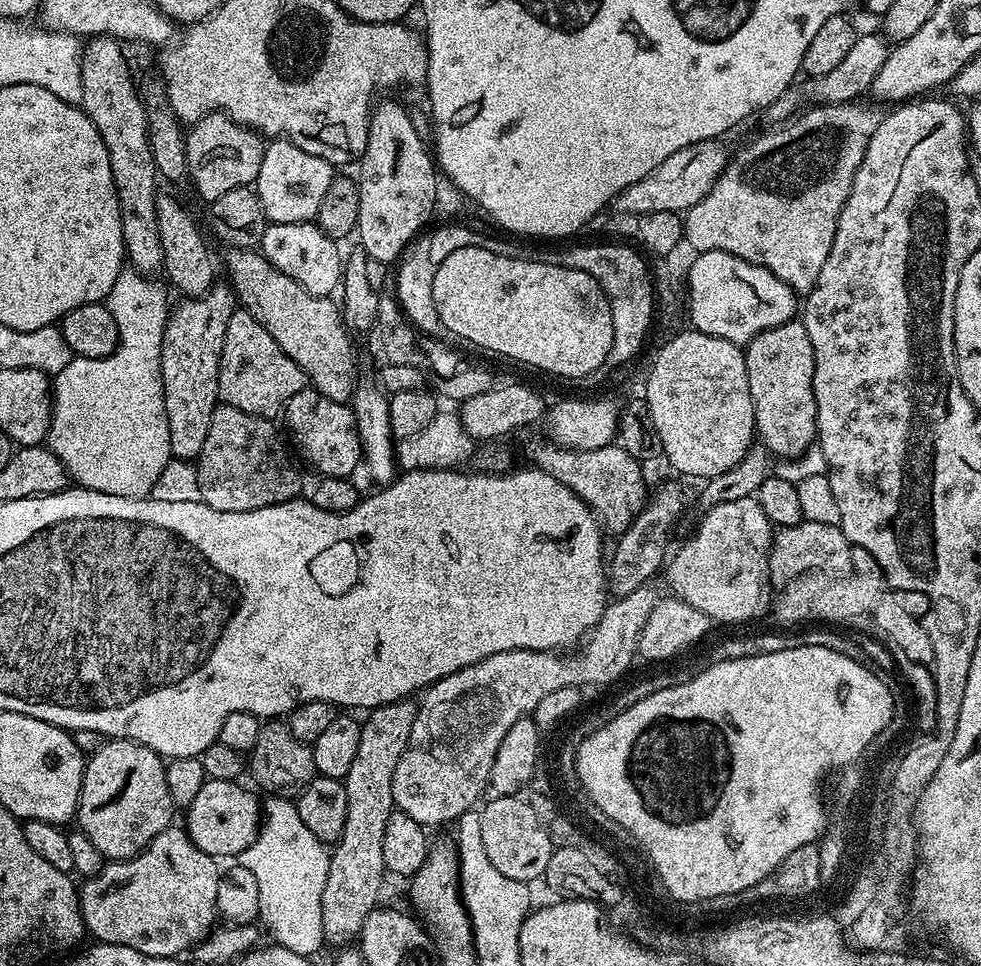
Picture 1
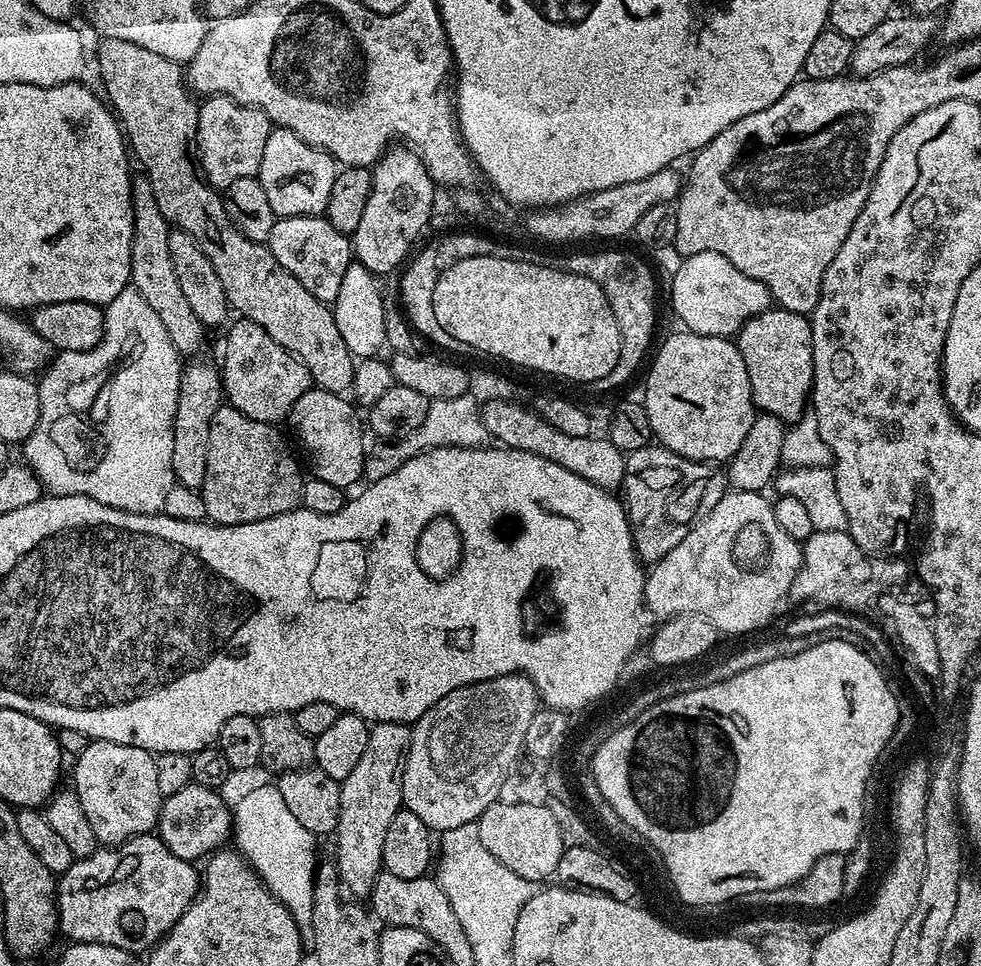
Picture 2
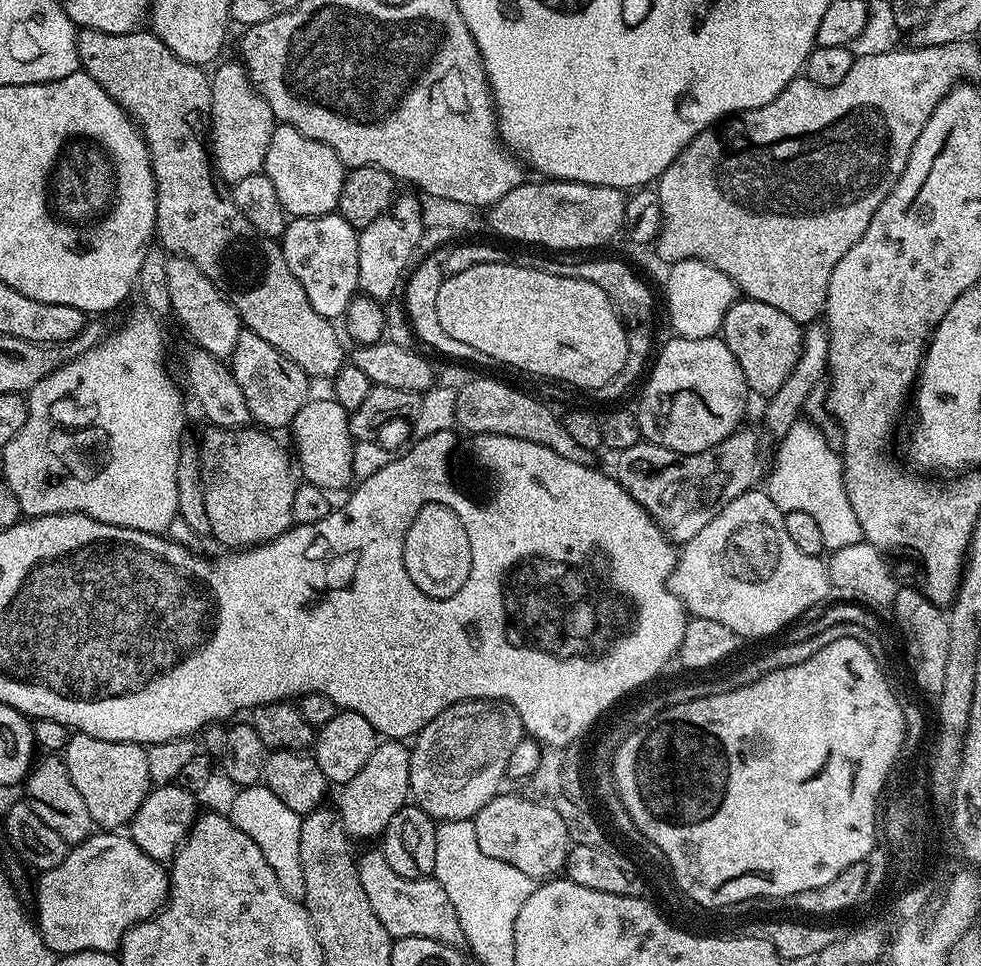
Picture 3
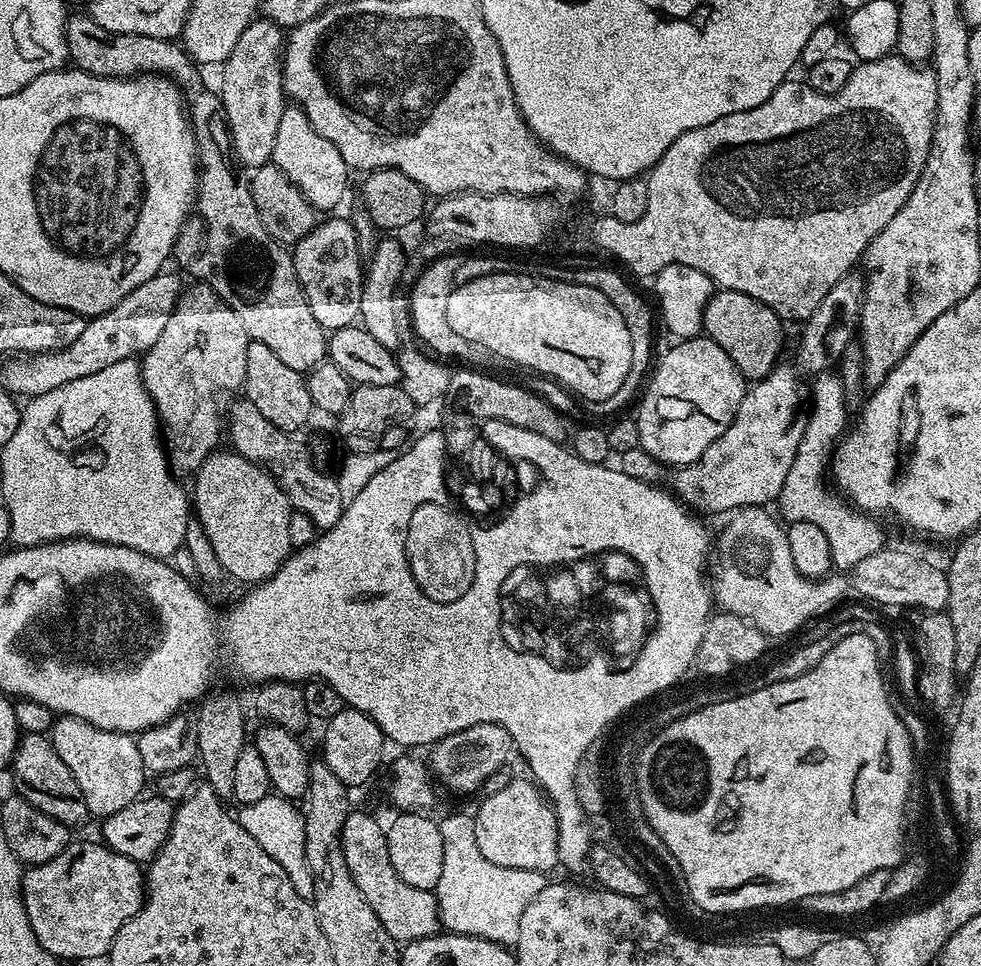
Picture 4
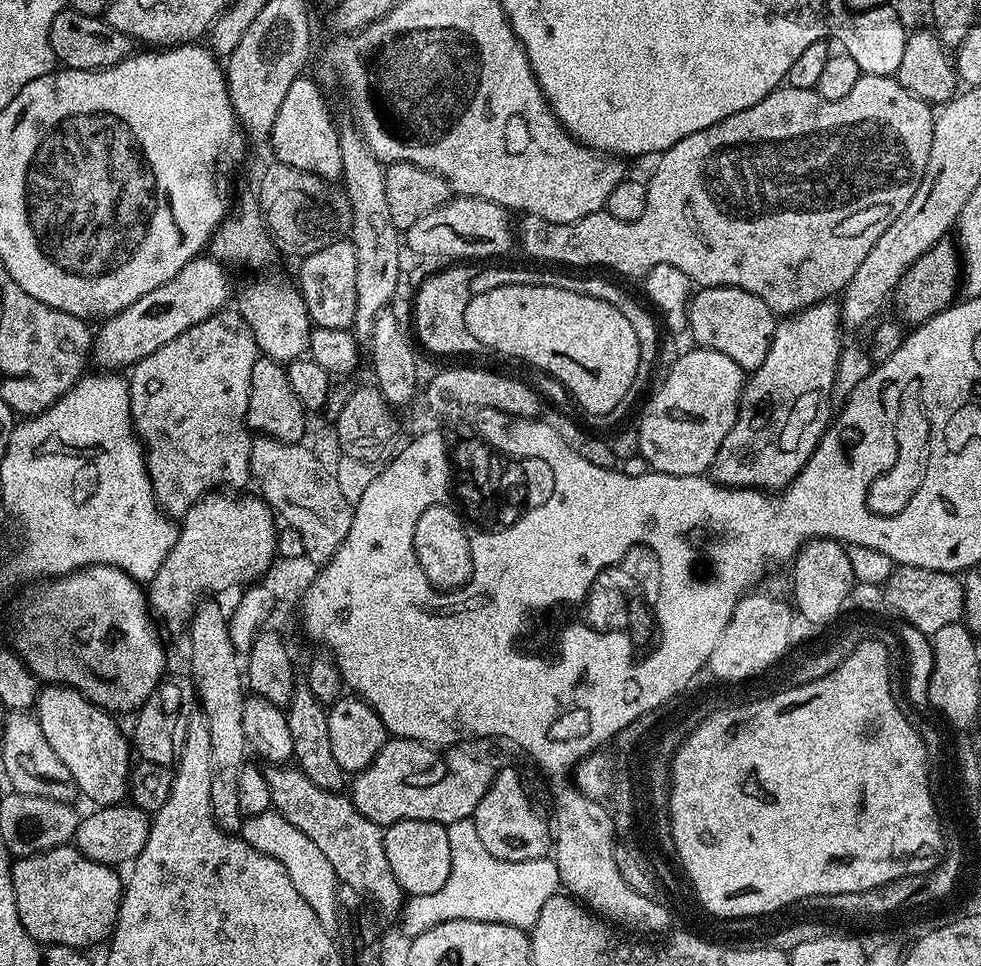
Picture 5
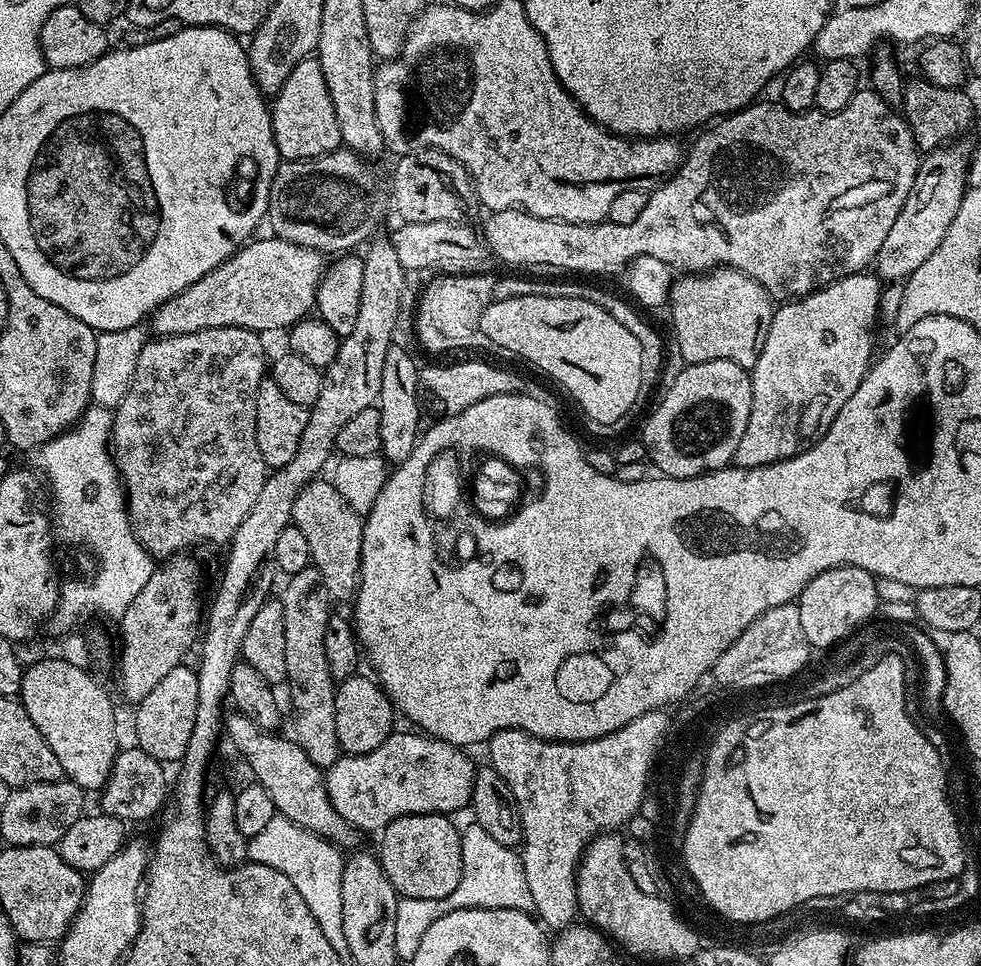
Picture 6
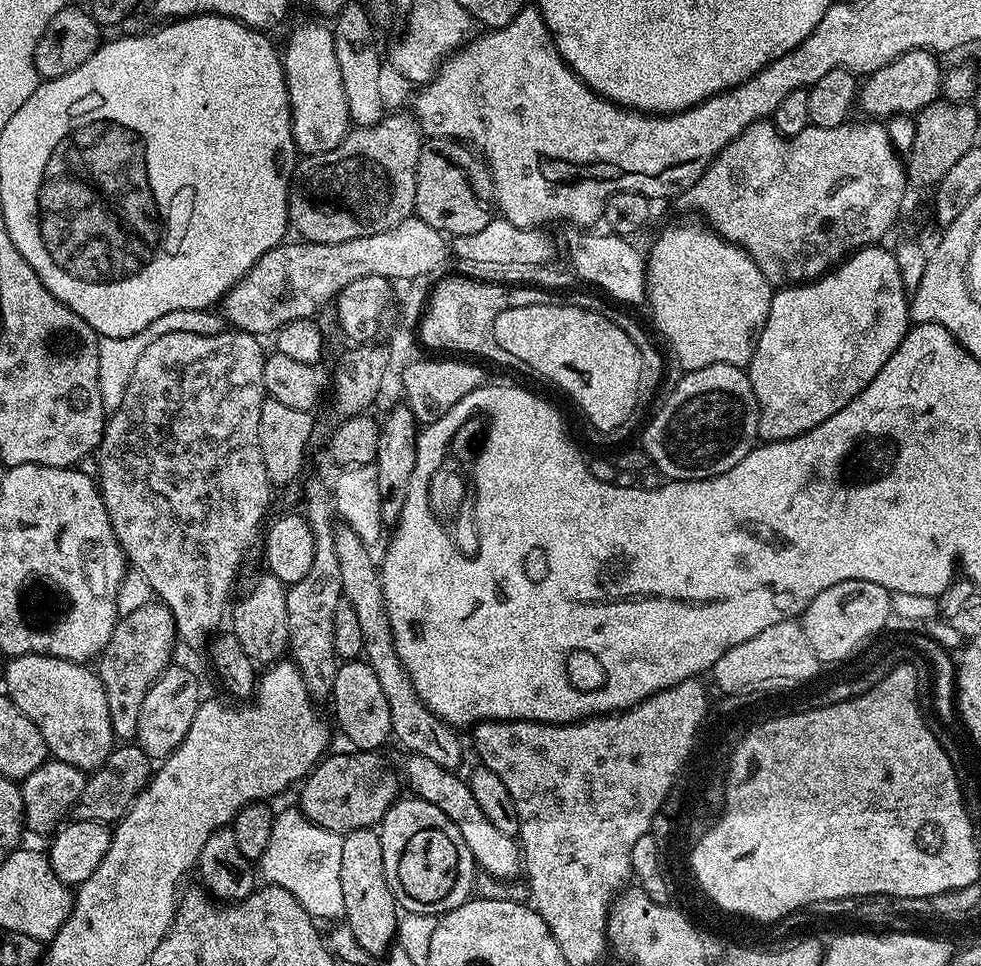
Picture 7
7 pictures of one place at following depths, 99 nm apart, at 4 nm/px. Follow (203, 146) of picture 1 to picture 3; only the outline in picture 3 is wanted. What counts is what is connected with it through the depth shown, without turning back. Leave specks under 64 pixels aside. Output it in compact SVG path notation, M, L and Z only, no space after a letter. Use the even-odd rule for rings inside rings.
M243 63L224 64L210 76L212 85L212 101L208 107L210 117L212 116L212 144L210 140L210 159L215 175L219 177L225 185L231 186L239 182L242 178L250 178L257 175L263 169L266 150L270 146L272 131L278 123L272 115L270 106L258 95L249 80L247 71Z

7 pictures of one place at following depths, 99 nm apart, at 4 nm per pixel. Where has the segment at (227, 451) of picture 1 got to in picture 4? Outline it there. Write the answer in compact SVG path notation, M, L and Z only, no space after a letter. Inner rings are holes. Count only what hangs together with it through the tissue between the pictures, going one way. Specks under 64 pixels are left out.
M217 450L212 452L206 458L206 462L202 462L202 466L194 474L194 480L196 480L196 485L190 488L190 500L194 505L194 518L202 526L202 530L206 534L206 538L210 540L214 548L214 554L218 556L218 562L223 566L224 571L228 573L229 577L233 581L241 580L244 586L255 586L260 583L261 580L268 580L276 571L279 570L284 561L292 555L294 549L292 543L290 542L290 518L293 514L292 504L288 501L288 495L280 489L280 483L271 476L265 468L260 467L260 465L250 462L246 458L238 455L234 450Z

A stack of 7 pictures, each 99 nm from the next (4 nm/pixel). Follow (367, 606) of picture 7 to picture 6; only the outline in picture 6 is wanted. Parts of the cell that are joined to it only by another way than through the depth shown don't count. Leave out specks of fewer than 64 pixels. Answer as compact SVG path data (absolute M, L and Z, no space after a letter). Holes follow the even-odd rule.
M317 478L300 491L298 498L294 498L292 524L302 530L302 535L306 537L306 543L310 545L311 567L322 574L329 597L333 601L351 601L360 585L360 555L364 533L361 513L353 510L350 502L338 494L331 479Z

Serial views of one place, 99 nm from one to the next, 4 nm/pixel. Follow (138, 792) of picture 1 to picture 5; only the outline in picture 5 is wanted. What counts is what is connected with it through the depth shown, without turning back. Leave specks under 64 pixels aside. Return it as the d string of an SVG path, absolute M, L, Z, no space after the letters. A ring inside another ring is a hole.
M50 684L39 689L34 715L36 721L42 726L42 734L46 734L46 742L50 742L54 754L58 754L66 770L70 770L76 783L77 793L81 797L85 796L86 799L93 800L93 805L107 806L119 804L129 795L130 765L133 763L134 756L130 751L129 737L127 740L120 733L119 726L112 721L115 720L113 713L88 700L77 688L70 688L63 684Z

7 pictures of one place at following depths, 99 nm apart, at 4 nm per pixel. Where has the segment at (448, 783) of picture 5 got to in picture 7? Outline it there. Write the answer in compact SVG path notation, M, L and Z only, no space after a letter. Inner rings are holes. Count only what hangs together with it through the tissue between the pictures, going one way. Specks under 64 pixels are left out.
M352 750L349 753L331 753L324 757L305 777L299 789L301 792L298 807L303 815L310 818L316 825L341 834L352 832L355 829L371 828L379 825L386 810L396 802L400 794L398 793L398 780L395 774L390 769L384 768L384 762L379 757L379 753L370 750Z

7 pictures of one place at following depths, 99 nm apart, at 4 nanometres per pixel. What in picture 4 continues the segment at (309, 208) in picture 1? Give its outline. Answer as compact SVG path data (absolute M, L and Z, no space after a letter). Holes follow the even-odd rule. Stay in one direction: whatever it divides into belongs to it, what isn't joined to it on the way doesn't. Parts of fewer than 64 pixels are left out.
M295 106L285 107L282 122L278 122L278 138L274 142L271 163L282 170L282 174L286 174L286 178L298 186L308 203L321 213L330 211L348 188L350 169L338 146L334 146L334 142L326 142L326 138L322 138L322 134L310 126L306 113Z

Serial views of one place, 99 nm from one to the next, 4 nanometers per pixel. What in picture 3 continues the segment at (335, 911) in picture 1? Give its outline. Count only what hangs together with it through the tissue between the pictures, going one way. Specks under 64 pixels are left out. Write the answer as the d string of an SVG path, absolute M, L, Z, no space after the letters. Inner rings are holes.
M385 739L377 743L374 754L350 782L340 789L338 811L349 837L356 840L372 840L383 837L386 826L400 808L405 807L410 796L410 748L399 740Z

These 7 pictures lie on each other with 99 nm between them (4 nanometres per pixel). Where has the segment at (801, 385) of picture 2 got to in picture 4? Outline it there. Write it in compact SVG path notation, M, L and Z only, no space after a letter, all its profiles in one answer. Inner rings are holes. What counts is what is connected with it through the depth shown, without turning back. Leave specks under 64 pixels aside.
M723 290L713 291L704 311L703 335L707 336L738 366L740 373L749 381L761 380L770 376L781 363L780 351L784 348L784 328L780 315L770 306L750 298L750 294L738 294Z

